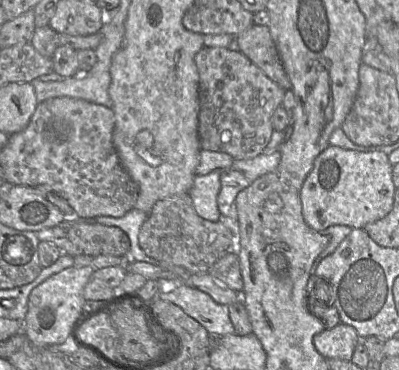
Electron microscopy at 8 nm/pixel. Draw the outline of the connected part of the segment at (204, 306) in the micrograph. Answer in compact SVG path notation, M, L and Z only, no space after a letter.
M157 279L161 282L161 291L159 296L165 301L169 301L179 306L187 315L198 321L213 337L219 337L234 334L235 329L229 317L229 305L223 305L216 302L209 294L181 284L170 284L169 280Z

